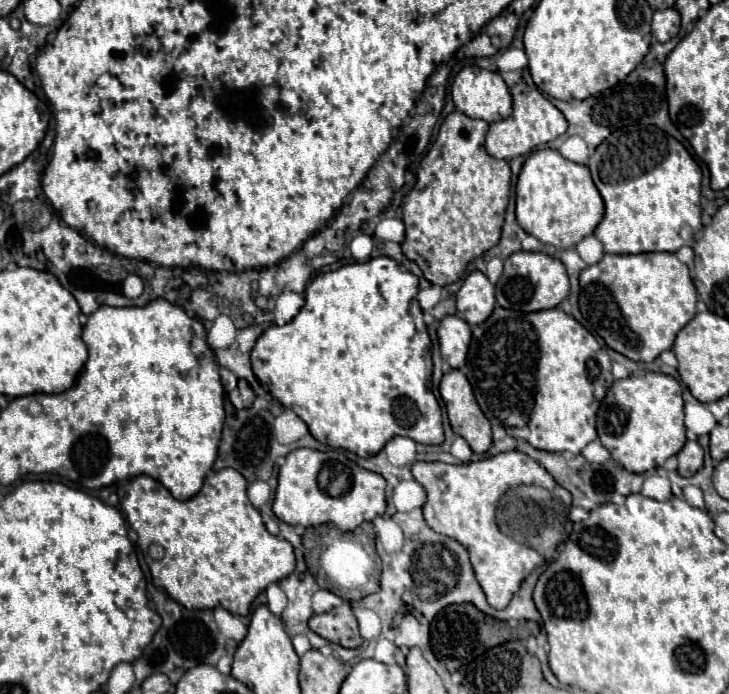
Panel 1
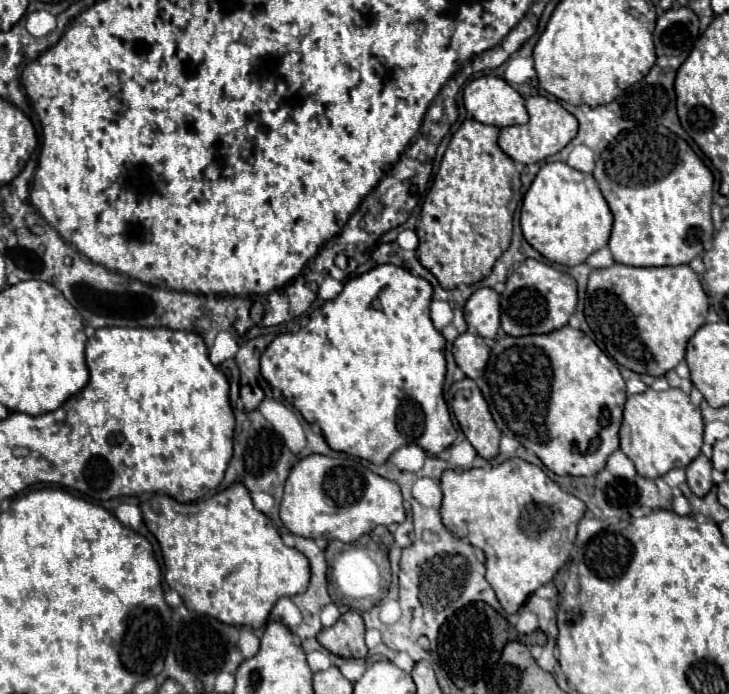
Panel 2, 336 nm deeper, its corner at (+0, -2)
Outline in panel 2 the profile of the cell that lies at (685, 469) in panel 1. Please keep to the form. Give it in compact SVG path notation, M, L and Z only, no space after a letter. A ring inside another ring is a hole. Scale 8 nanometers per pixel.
M702 453L686 467L686 477L688 477L688 487L692 489L694 495L704 497L710 487L712 487L712 461L708 457L704 457Z

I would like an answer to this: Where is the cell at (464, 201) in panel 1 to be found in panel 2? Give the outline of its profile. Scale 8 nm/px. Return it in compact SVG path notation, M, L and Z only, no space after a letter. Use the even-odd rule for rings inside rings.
M466 119L452 135L424 199L416 229L420 239L416 253L444 289L482 281L510 245L512 217L522 199L522 183L514 161L498 147L498 133L500 129L494 125Z

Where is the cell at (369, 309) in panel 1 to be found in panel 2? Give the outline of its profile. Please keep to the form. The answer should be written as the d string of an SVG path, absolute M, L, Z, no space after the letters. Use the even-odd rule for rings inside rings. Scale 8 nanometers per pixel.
M378 265L368 273L344 283L342 293L322 307L324 319L310 323L296 333L278 335L260 357L262 377L282 391L308 423L316 423L330 449L362 457L382 465L392 451L414 443L430 455L442 453L456 439L450 411L442 397L446 375L444 337L434 329L428 307L432 285L396 265Z

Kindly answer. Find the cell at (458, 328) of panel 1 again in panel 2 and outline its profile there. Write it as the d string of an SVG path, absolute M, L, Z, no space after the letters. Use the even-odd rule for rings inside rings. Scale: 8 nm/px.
M466 331L456 337L452 353L454 353L456 365L466 373L466 377L478 379L484 373L490 347L484 343L480 335L472 335Z

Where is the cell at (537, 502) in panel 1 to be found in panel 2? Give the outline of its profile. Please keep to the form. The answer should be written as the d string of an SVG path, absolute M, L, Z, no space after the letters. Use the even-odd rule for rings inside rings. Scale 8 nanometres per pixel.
M518 457L492 469L444 471L440 487L444 493L442 523L484 551L486 581L506 613L516 613L566 563L576 525L586 513L586 505L578 497L562 491L540 467Z

